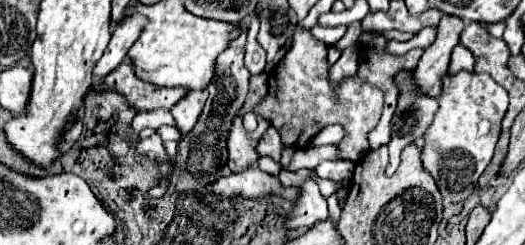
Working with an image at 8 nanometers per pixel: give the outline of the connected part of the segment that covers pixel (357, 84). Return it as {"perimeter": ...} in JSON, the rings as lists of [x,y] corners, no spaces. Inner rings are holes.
{"perimeter":[[[298,32],[294,36],[294,42],[288,50],[288,54],[280,60],[280,64],[276,66],[276,70],[272,70],[268,74],[268,94],[264,98],[264,102],[260,102],[256,106],[256,112],[270,122],[270,126],[274,126],[280,132],[282,138],[282,146],[284,148],[308,148],[310,142],[316,138],[316,134],[330,126],[330,124],[340,124],[344,128],[344,138],[340,140],[338,146],[338,158],[342,160],[350,160],[350,162],[358,162],[362,160],[362,156],[368,152],[368,134],[370,130],[376,128],[380,114],[382,114],[382,90],[376,88],[374,84],[358,78],[358,76],[348,76],[344,80],[340,80],[338,84],[330,84],[328,72],[330,72],[330,64],[326,60],[326,50],[328,46],[324,42],[318,42],[310,36],[310,32]]]}

